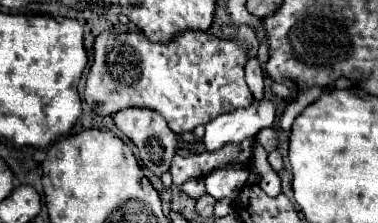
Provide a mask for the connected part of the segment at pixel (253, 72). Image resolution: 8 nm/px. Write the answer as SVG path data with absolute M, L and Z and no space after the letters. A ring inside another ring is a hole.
M250 58L246 64L246 82L250 86L250 92L254 94L256 100L262 100L264 96L264 70L262 64L256 58Z

